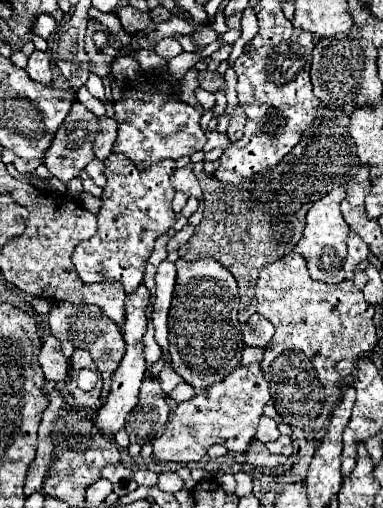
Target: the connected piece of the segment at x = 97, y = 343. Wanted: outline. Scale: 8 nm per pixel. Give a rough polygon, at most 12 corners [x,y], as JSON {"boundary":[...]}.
{"boundary":[[56,301],[48,323],[62,341],[90,351],[110,377],[124,357],[120,327],[98,307]]}

